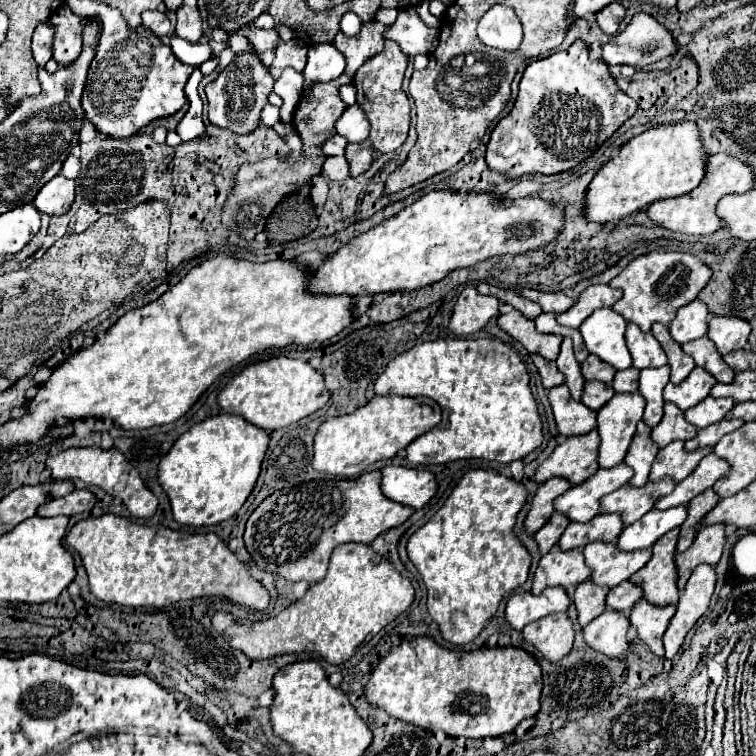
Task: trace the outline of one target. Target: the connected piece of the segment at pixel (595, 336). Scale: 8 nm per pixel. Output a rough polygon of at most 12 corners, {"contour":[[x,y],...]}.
{"contour":[[598,308],[582,322],[590,354],[614,370],[632,366],[624,342],[626,320]]}

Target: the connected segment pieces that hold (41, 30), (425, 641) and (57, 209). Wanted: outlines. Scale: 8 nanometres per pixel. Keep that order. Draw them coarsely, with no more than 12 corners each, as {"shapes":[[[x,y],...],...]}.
{"shapes":[[[44,20],[34,30],[32,52],[38,66],[52,58],[54,28]],[[392,646],[366,698],[458,738],[538,714],[542,672],[520,648]],[[60,174],[46,182],[34,206],[50,216],[74,202],[74,180]]]}

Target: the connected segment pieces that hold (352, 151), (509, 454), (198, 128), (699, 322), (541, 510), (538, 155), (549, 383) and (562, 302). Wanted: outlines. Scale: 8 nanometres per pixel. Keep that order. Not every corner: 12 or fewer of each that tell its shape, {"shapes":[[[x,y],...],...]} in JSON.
{"shapes":[[[370,142],[346,146],[350,176],[366,172],[374,160]],[[496,338],[398,354],[378,396],[426,396],[442,422],[408,462],[510,464],[542,442],[520,356]],[[194,92],[188,112],[178,122],[182,140],[204,134],[202,100]],[[694,300],[668,324],[678,344],[698,340],[708,330],[708,308]],[[554,478],[538,486],[526,514],[528,534],[538,532],[554,512],[552,500],[570,484]],[[586,44],[528,64],[490,170],[558,174],[634,112]],[[532,356],[544,388],[564,384],[556,362]],[[526,290],[522,296],[538,302],[544,312],[562,314],[574,300],[562,292]]]}

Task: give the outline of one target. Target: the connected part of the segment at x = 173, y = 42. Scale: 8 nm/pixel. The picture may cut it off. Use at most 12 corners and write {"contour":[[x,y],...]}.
{"contour":[[170,34],[170,48],[182,62],[200,66],[212,52]]}

